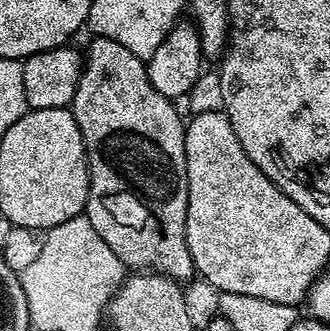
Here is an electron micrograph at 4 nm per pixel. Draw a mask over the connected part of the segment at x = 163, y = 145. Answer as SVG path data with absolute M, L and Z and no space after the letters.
M96 36L93 44L89 46L88 52L84 56L84 70L80 74L78 90L74 94L70 110L78 122L78 130L82 130L84 139L84 149L88 155L88 207L86 215L90 226L98 230L98 238L114 250L114 254L124 263L125 269L143 270L154 272L161 276L167 276L169 280L185 282L194 276L196 267L190 258L190 250L186 242L186 210L188 209L188 175L186 174L186 146L184 145L184 129L186 127L185 117L180 117L180 112L175 108L173 101L169 97L158 94L148 77L148 65L145 61L130 54L126 46L121 46L119 42L110 42L110 38Z

